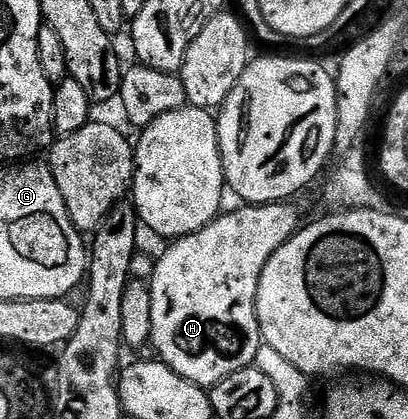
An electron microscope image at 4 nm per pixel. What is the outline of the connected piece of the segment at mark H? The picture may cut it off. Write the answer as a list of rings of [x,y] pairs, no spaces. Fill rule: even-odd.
[[[293,202],[237,207],[241,208],[218,215],[206,228],[174,239],[161,260],[159,256],[154,263],[148,285],[151,294],[151,348],[161,355],[158,356],[160,363],[202,390],[212,388],[223,378],[250,367],[256,361],[263,343],[257,321],[259,278],[269,259],[296,234],[302,223]]]

